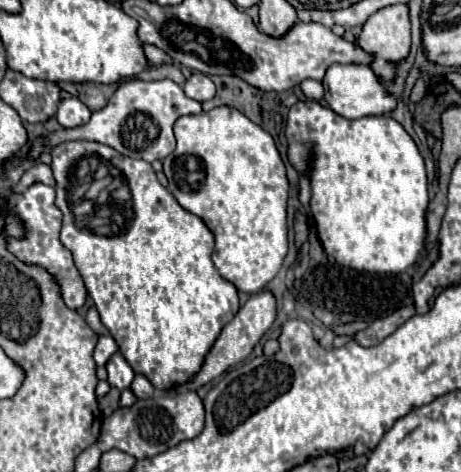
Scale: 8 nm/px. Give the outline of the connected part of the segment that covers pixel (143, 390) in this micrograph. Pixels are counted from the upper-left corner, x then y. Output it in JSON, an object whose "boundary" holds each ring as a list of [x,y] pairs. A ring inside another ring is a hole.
{"boundary":[[[135,375],[135,379],[133,379],[133,383],[131,383],[129,389],[133,391],[133,395],[135,395],[137,399],[147,399],[147,397],[151,397],[151,395],[155,393],[153,385],[151,385],[143,375]]]}

